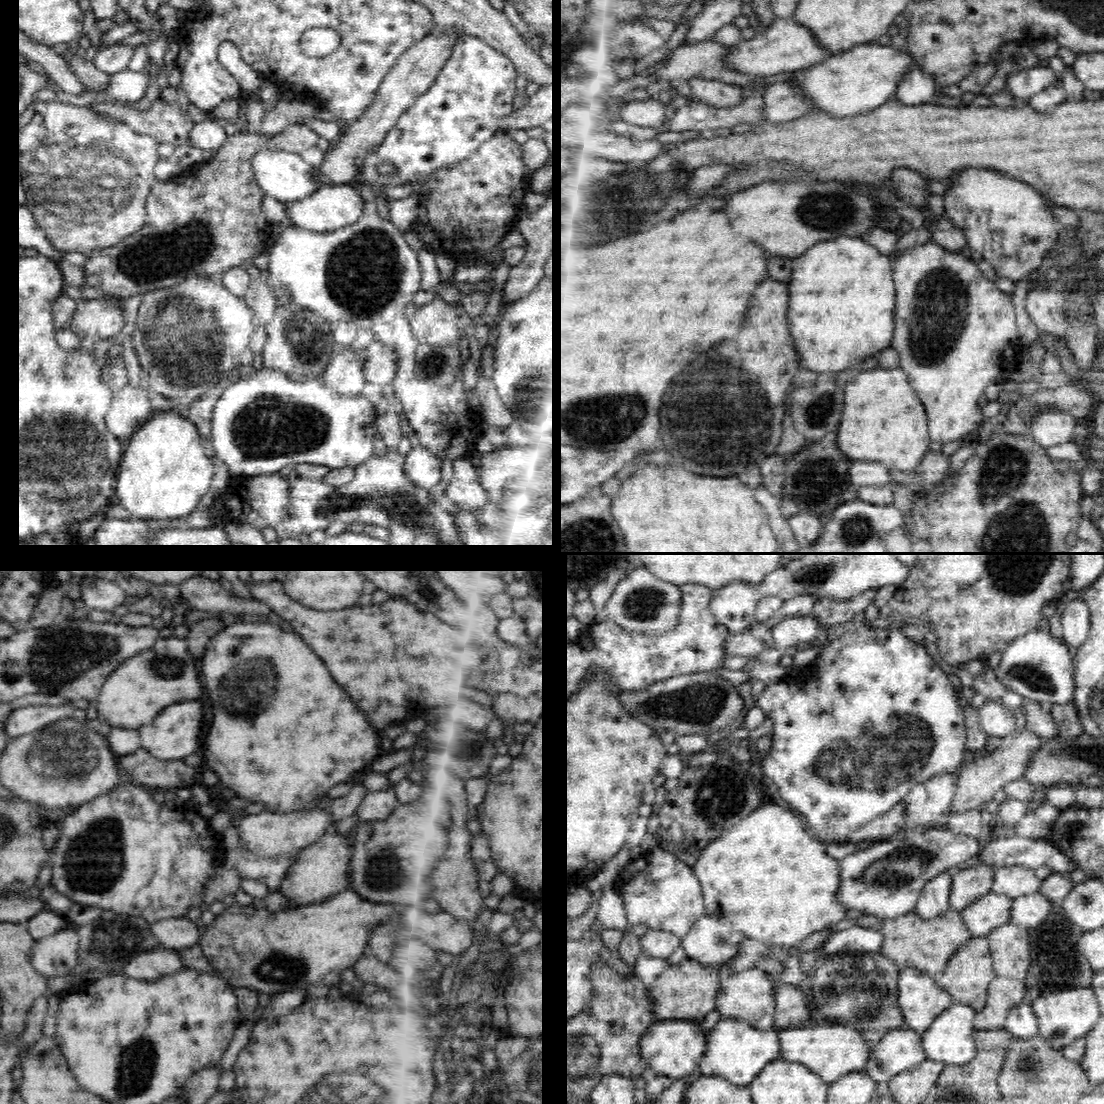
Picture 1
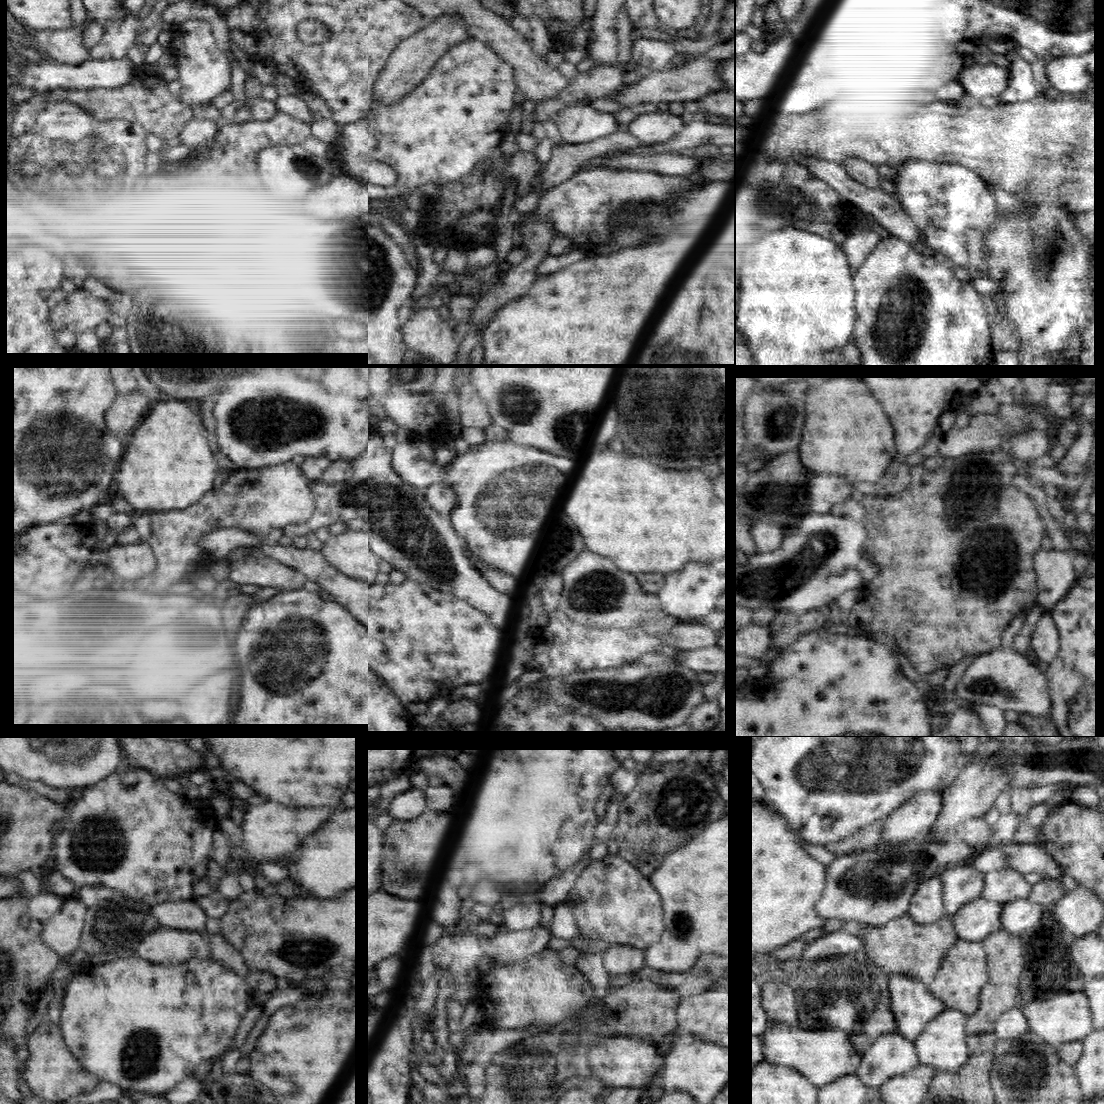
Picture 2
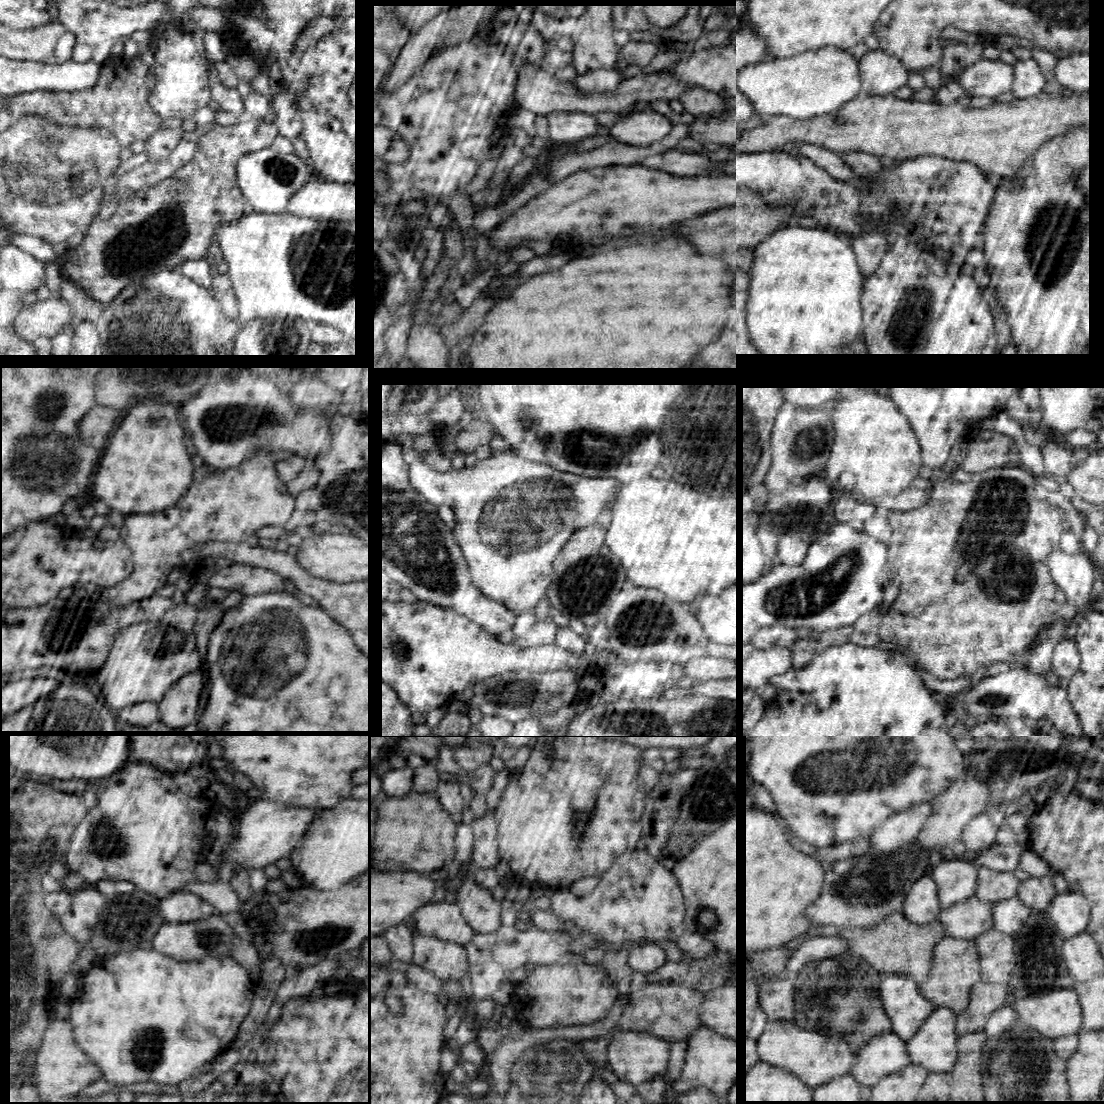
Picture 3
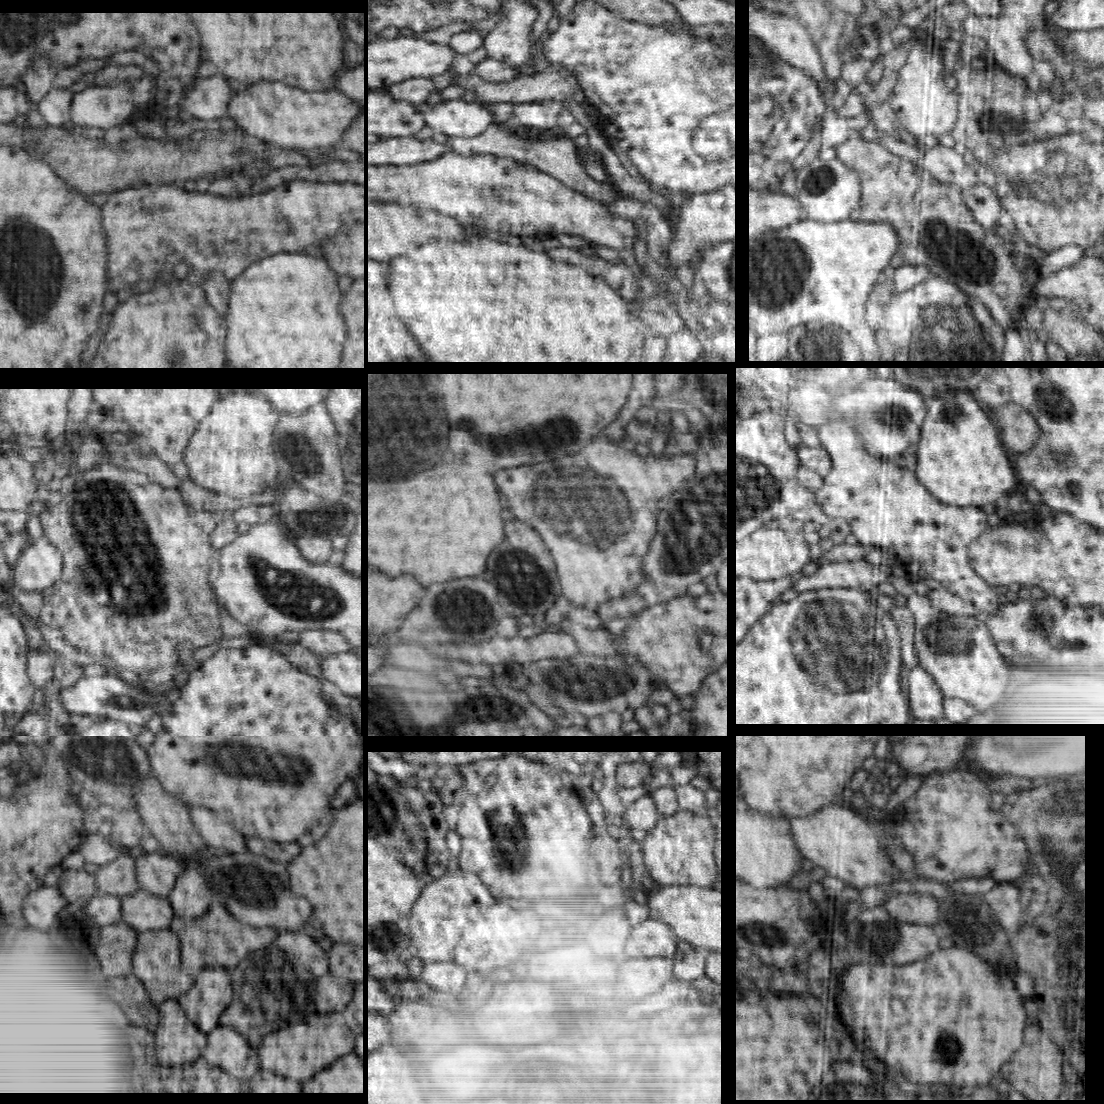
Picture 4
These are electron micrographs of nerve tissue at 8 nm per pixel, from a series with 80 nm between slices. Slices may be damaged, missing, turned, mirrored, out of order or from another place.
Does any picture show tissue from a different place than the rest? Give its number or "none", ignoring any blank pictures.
none

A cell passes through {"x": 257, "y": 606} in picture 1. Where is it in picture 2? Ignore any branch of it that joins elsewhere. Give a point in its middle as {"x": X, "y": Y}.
{"x": 247, "y": 570}

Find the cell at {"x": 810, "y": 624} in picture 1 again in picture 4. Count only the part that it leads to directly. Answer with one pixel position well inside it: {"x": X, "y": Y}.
{"x": 353, "y": 676}

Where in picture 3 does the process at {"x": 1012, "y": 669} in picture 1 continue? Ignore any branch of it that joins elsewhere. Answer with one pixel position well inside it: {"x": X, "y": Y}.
{"x": 1016, "y": 693}

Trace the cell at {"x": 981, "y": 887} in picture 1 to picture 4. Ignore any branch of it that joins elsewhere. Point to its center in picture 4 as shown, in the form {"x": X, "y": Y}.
{"x": 155, "y": 872}

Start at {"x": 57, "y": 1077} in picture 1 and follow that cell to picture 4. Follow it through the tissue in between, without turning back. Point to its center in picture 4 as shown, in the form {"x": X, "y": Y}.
{"x": 1035, "y": 1070}

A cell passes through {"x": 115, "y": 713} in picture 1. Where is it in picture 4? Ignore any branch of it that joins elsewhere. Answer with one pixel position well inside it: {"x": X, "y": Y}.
{"x": 958, "y": 651}

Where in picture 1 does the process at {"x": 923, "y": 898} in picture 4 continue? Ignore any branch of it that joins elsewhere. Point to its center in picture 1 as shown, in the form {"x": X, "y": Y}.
{"x": 175, "y": 934}

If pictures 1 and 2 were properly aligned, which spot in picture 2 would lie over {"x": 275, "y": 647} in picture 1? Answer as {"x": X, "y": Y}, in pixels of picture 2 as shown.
{"x": 314, "y": 616}

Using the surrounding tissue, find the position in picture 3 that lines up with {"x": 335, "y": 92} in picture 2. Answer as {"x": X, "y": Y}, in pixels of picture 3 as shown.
{"x": 307, "y": 91}

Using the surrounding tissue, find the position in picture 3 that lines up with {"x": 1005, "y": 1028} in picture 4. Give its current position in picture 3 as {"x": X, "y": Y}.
{"x": 87, "y": 1030}

